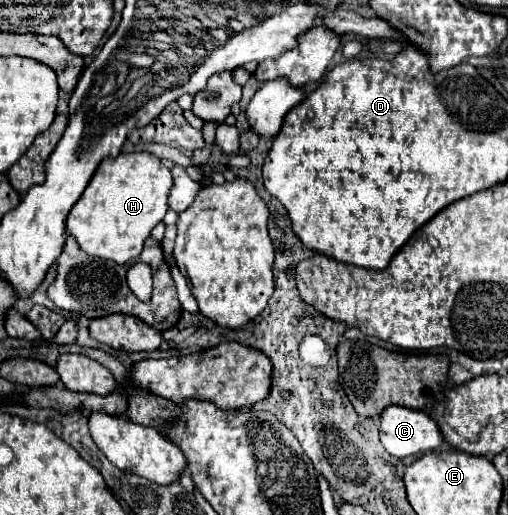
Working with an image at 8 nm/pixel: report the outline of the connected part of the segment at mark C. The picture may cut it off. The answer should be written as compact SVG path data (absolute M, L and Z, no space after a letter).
M391 405L381 413L379 425L385 449L397 459L435 451L443 443L439 425L423 411Z

